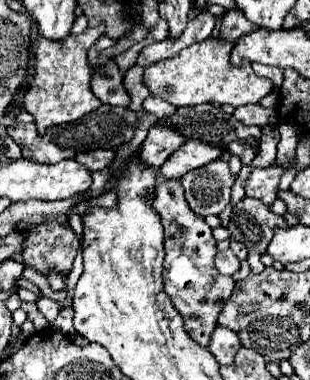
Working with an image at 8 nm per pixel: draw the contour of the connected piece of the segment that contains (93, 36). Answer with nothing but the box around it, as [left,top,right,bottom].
[23,27,105,135]

